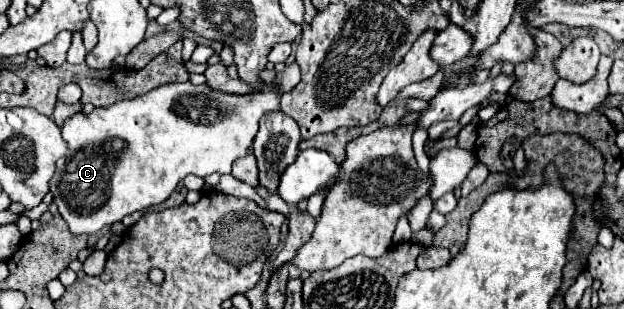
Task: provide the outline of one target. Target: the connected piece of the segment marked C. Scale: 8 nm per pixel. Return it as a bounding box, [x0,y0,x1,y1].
[49,81,279,235]

